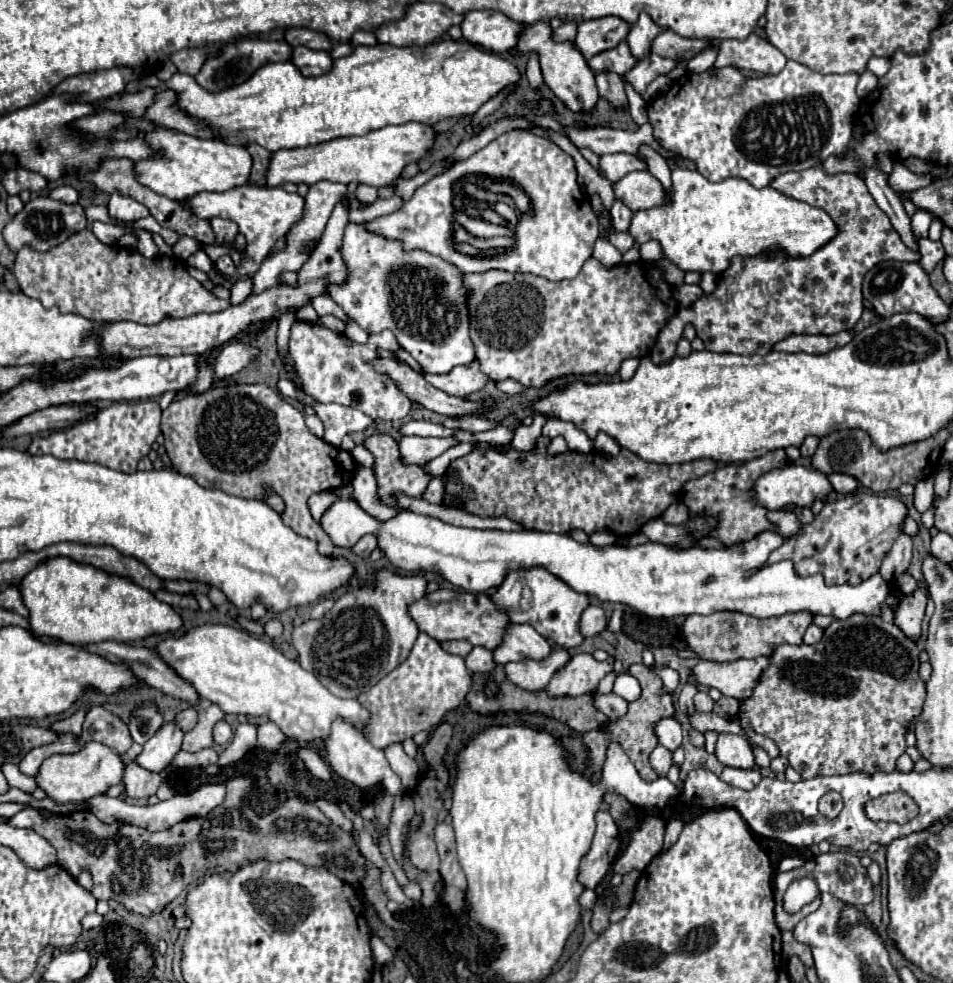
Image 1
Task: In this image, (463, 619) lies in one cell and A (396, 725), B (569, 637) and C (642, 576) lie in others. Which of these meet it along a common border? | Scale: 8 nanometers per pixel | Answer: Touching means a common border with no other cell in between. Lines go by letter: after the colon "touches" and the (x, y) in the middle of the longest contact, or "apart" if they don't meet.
A: touches (430, 636)
B: touches (501, 608)
C: touches (472, 592)

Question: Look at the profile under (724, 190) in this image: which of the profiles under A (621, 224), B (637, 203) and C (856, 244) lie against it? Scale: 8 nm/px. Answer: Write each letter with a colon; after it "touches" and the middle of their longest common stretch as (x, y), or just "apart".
A: touches (630, 221)
B: touches (649, 208)
C: touches (813, 206)

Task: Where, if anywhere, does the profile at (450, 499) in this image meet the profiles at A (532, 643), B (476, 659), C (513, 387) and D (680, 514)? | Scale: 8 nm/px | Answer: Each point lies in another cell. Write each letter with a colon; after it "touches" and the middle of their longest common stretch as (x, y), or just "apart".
A: apart
B: apart
C: apart
D: touches (668, 506)

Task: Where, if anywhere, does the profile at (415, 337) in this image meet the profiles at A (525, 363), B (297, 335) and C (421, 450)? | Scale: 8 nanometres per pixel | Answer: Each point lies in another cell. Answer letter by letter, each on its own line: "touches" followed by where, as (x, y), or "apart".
A: touches (468, 315)
B: touches (391, 332)
C: apart

